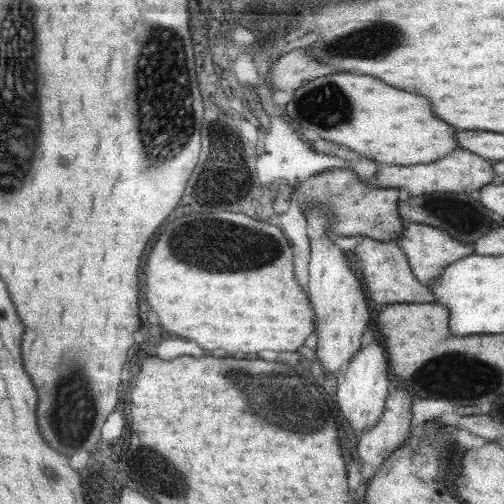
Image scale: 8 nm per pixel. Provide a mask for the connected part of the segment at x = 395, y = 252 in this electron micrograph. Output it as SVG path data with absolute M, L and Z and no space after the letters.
M361 237L360 244L354 248L356 258L362 262L362 282L364 290L370 290L370 296L376 303L385 305L434 303L436 297L428 285L422 284L416 277L404 249L394 241L377 241Z

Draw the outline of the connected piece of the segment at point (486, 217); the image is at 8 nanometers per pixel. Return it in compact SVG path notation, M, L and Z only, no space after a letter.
M475 191L473 194L462 192L429 192L420 196L409 195L398 202L398 214L407 222L411 221L436 227L450 236L462 240L462 242L476 242L478 238L482 238L484 234L488 234L494 228L494 224L498 224L498 220L492 220L490 210L486 210L486 207L482 206L482 202L478 200L478 191Z

